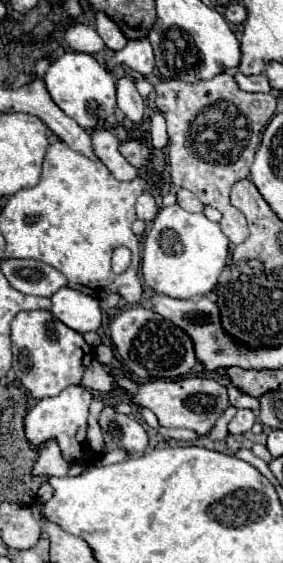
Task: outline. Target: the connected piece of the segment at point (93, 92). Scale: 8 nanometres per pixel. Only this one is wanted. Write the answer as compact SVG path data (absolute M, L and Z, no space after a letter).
M69 51L59 57L43 77L45 87L55 101L55 105L73 121L77 121L85 131L103 129L107 117L113 115L117 101L115 101L115 79L105 71L105 67L87 53Z

